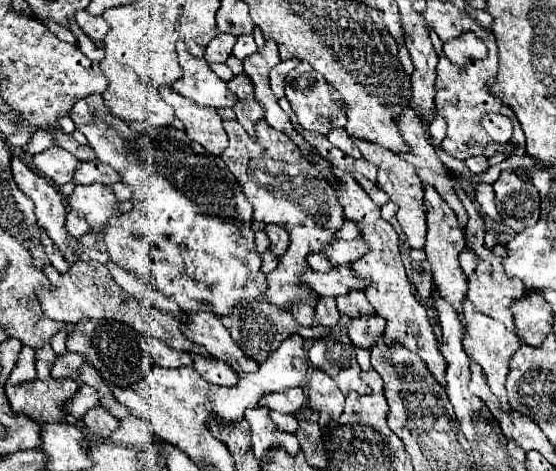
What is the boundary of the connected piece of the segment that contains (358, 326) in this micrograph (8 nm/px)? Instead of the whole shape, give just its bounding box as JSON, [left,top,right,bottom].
[348,316,386,350]

